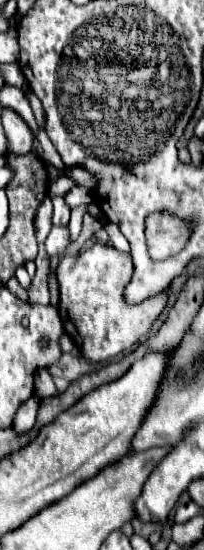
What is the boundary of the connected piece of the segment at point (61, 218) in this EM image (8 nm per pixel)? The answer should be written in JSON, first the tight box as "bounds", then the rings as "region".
{"bounds":[51,196,71,226],"region":[[[57,196],[53,198],[53,218],[51,218],[51,224],[53,226],[67,226],[69,224],[69,216],[71,216],[71,208],[65,204],[63,196]]]}

